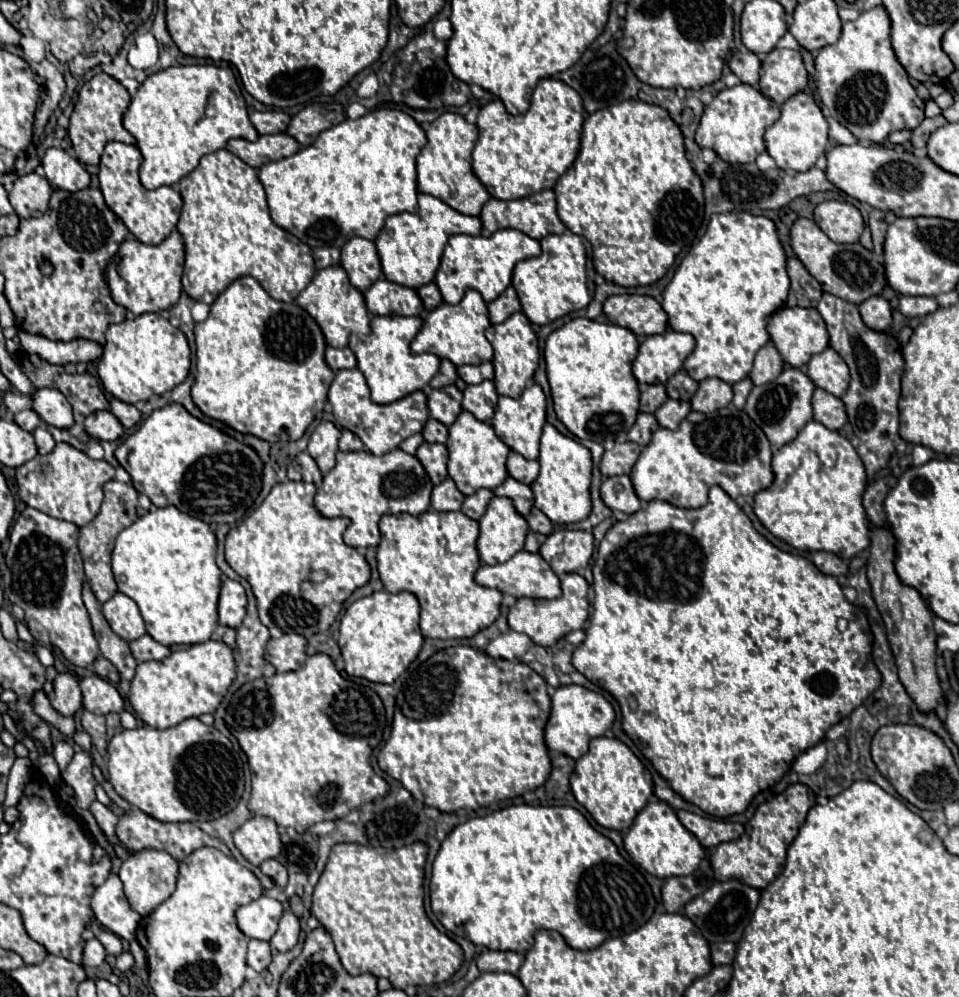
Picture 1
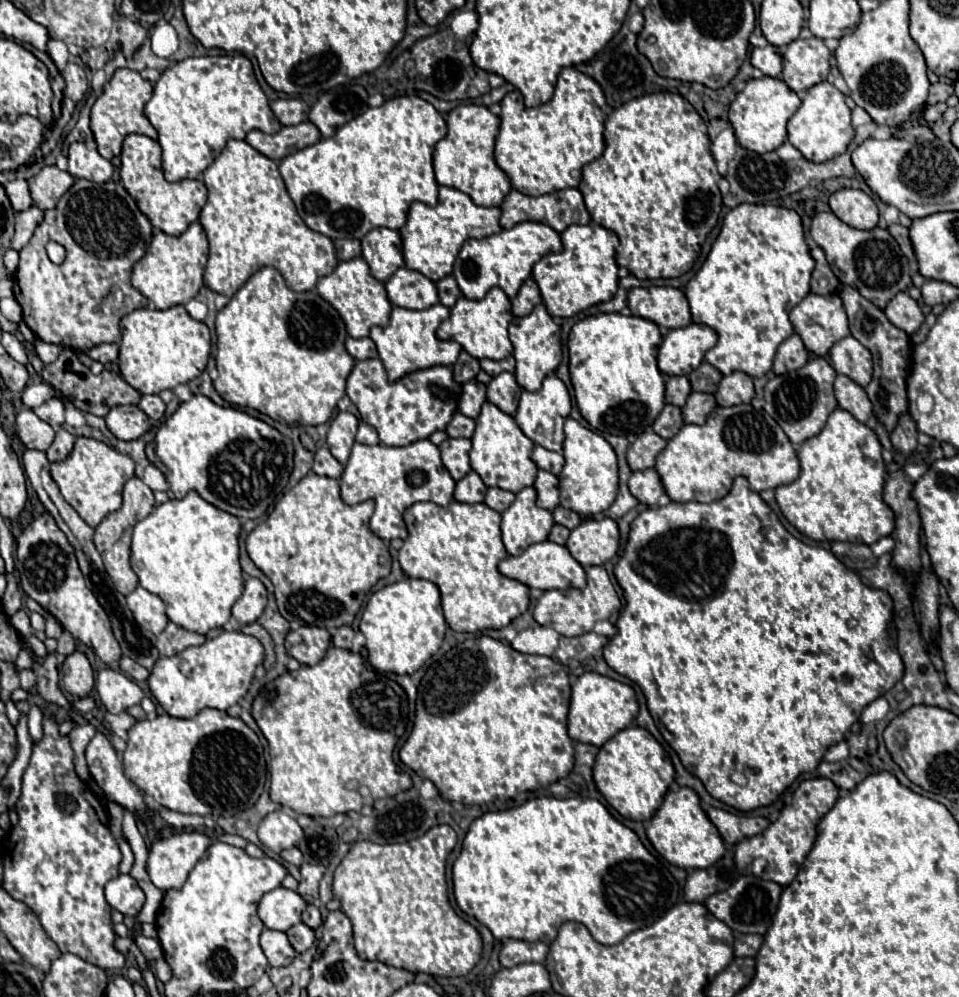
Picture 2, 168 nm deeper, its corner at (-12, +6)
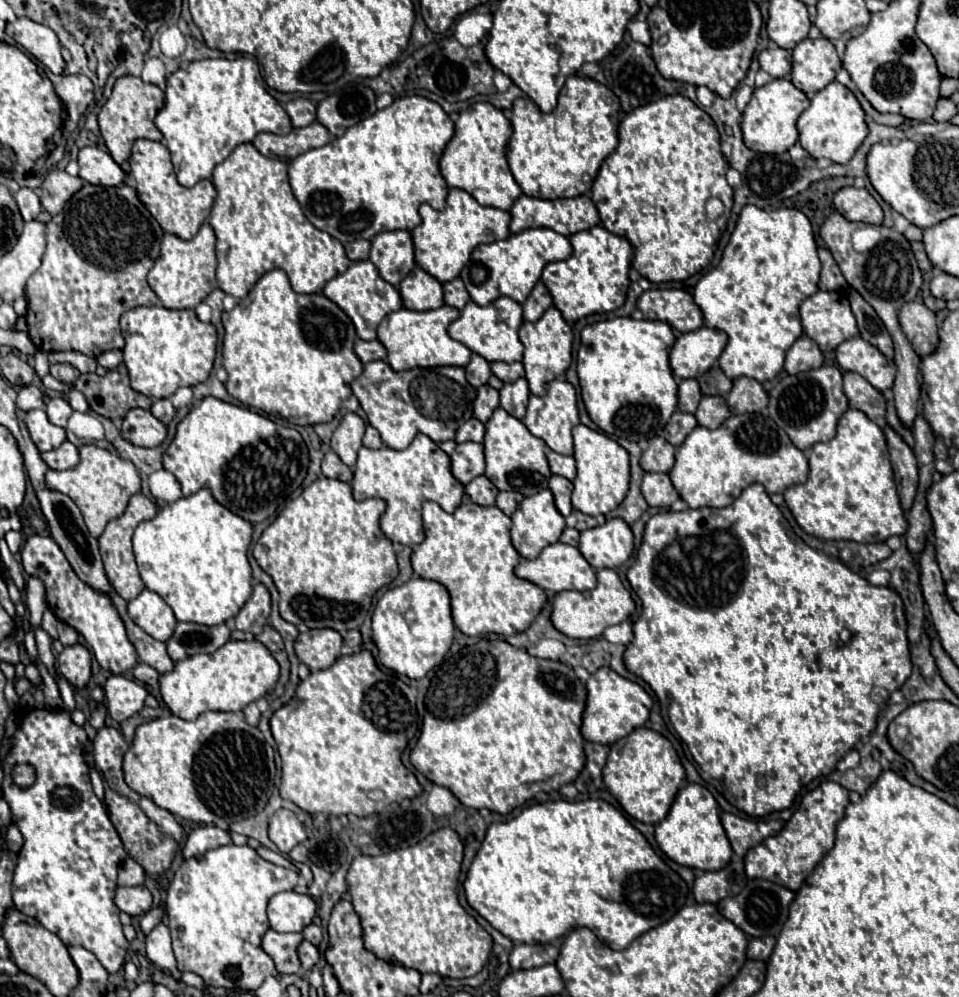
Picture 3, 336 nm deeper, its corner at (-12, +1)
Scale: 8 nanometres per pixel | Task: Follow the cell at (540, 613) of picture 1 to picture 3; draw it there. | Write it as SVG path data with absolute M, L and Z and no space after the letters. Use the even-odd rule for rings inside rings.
M600 569L596 575L598 575L596 589L562 591L554 597L554 609L550 619L558 631L562 631L572 639L596 639L604 633L606 627L626 621L636 611L636 603L630 591L624 587L620 575L614 569Z

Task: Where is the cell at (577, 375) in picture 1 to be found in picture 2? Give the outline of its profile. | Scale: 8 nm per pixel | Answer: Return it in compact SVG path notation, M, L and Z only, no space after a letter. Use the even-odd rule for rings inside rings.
M596 314L576 322L568 336L568 370L574 386L574 398L582 418L602 434L642 434L652 430L652 422L664 408L664 376L658 370L656 354L662 334L650 320L622 314Z

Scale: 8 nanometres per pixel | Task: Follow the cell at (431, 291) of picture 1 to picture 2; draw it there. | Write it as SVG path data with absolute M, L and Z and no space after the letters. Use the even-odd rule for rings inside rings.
M446 276L442 278L438 284L438 296L440 296L440 302L446 306L446 308L452 308L454 302L460 298L460 288L456 284L456 280L452 276Z

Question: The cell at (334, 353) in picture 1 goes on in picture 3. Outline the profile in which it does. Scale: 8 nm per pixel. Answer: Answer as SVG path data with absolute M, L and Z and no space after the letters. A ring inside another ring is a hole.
M356 339L354 351L356 351L356 355L360 357L362 363L376 361L376 359L386 359L386 355L388 355L386 347L384 347L378 339L374 339L374 341L362 341L362 339Z

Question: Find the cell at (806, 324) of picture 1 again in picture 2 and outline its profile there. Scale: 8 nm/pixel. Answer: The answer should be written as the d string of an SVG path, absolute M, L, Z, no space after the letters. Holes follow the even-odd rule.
M808 294L792 308L790 322L806 350L816 356L826 356L834 342L850 334L848 318L838 294Z

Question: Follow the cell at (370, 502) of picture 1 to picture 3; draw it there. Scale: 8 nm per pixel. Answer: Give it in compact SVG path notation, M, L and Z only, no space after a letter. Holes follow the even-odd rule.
M422 433L416 435L414 441L404 451L396 451L386 445L380 449L362 447L358 451L352 489L356 501L380 497L388 503L388 509L380 519L380 527L390 541L402 545L418 545L424 541L422 527L424 501L436 501L438 505L444 507L444 511L454 513L454 509L464 499L464 485L450 471L450 455L444 453L438 447L438 443L434 443L430 437Z

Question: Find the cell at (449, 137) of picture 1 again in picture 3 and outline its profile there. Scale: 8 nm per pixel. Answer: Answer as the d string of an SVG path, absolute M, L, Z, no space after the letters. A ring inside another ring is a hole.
M480 101L462 111L456 121L456 133L446 145L444 155L440 159L440 169L448 187L468 191L480 205L510 211L514 201L522 195L522 189L514 181L506 161L506 147L510 137L512 137L510 121L492 103Z

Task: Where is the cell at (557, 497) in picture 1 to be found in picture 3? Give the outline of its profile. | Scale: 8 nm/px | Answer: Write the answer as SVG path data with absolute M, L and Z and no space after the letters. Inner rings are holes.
M578 425L572 431L574 435L574 459L576 459L576 479L574 479L574 491L572 491L572 505L574 509L598 517L608 515L614 511L626 497L628 485L630 485L630 455L628 451L618 445L608 435L594 431L586 425Z

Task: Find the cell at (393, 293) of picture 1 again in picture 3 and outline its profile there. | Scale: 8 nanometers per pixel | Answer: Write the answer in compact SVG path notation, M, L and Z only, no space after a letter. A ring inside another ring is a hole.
M414 267L398 285L404 307L414 311L430 311L444 305L442 283L420 267Z

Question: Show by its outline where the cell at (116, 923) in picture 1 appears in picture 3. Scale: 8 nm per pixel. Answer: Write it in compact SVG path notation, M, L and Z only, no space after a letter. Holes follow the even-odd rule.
M134 885L134 887L118 887L116 889L116 907L132 917L146 913L152 907L152 895L148 887Z

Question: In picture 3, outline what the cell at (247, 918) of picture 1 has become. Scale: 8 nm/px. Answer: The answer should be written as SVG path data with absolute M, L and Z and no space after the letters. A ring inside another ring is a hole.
M282 891L274 895L268 903L268 919L274 931L302 931L312 923L316 915L316 903L310 895L300 895L296 891Z

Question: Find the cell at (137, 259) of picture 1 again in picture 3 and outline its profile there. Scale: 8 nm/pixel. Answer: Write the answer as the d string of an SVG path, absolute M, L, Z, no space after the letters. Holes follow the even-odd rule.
M204 223L198 235L190 241L184 241L172 233L166 233L162 239L162 251L154 267L148 273L148 283L154 293L160 297L162 305L168 309L194 309L200 301L216 289L216 251L214 251L214 233L210 223Z

